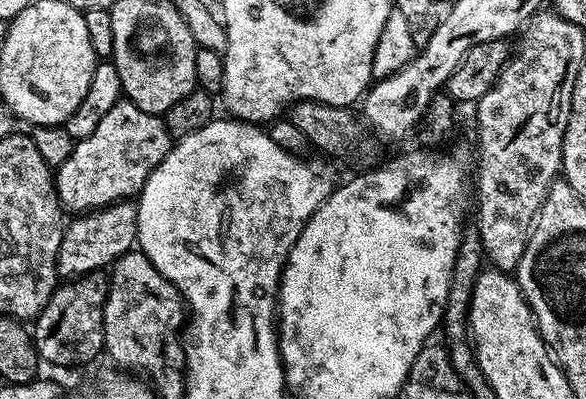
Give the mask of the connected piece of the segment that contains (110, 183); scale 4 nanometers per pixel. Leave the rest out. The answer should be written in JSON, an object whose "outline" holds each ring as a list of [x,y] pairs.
{"outline":[[[120,101],[108,109],[100,125],[96,125],[92,137],[77,140],[68,161],[56,168],[54,188],[58,191],[58,202],[67,212],[85,213],[98,211],[122,200],[133,200],[141,192],[150,174],[162,164],[171,146],[172,140],[166,132],[165,122],[159,116],[144,113],[144,109],[136,109],[132,102]]]}

